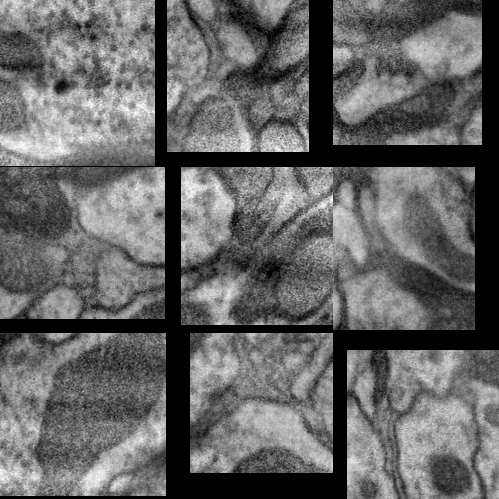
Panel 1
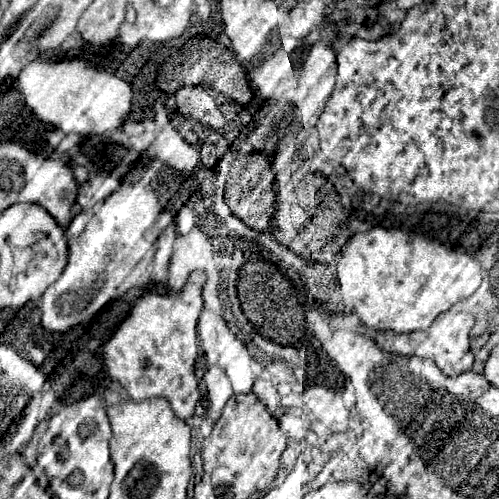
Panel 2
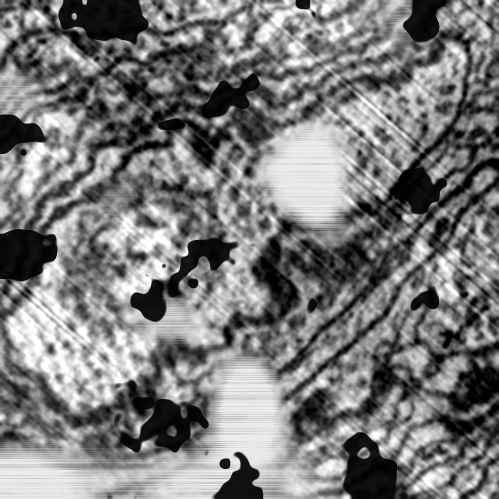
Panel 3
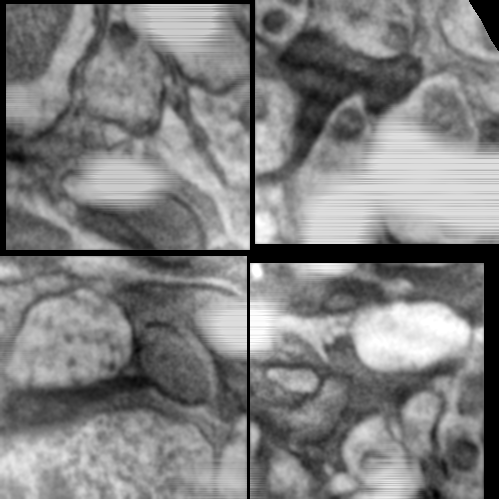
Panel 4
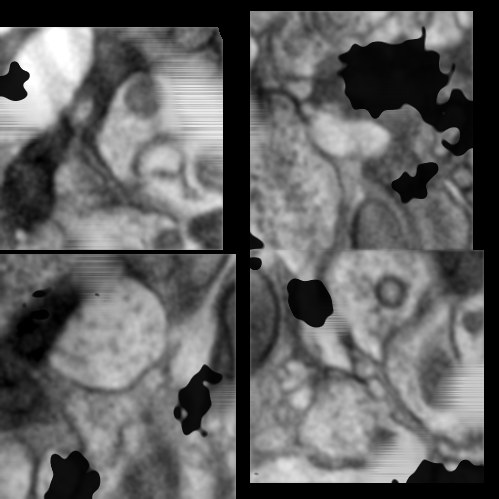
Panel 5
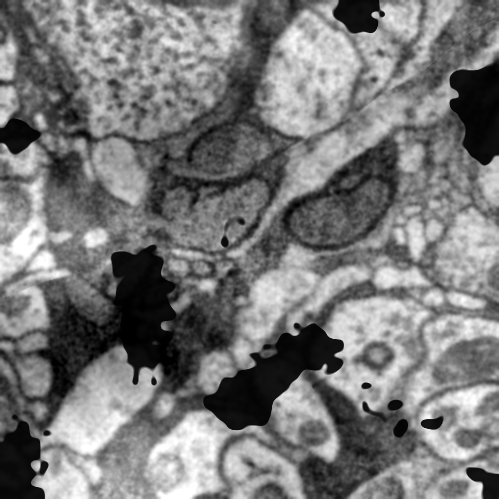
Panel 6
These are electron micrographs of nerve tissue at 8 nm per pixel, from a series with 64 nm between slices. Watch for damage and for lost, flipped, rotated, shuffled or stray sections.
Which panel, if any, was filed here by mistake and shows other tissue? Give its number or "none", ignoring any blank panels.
3

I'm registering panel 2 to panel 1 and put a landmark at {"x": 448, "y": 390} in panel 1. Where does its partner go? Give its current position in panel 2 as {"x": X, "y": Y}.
{"x": 134, "y": 400}

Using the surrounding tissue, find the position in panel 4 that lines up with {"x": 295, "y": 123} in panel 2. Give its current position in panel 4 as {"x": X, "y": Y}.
{"x": 211, "y": 399}

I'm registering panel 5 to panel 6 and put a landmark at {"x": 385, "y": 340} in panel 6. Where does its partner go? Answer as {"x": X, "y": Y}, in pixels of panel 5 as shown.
{"x": 380, "y": 305}

